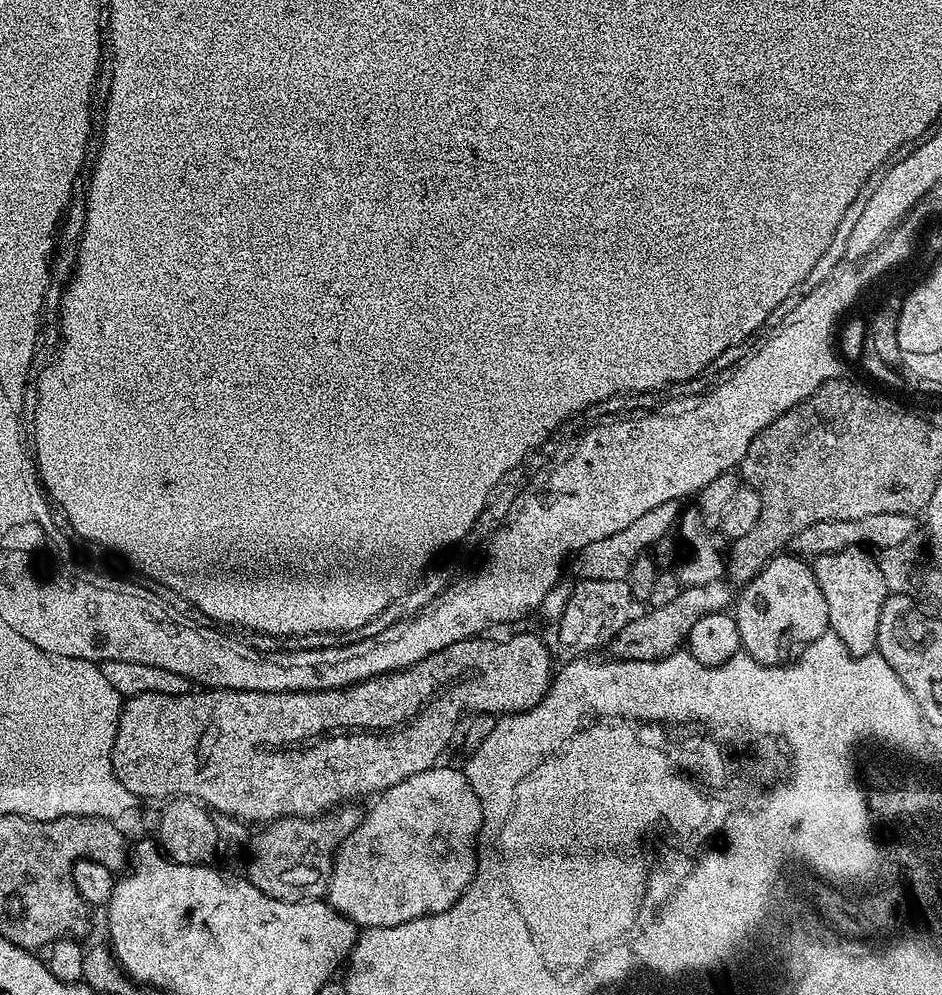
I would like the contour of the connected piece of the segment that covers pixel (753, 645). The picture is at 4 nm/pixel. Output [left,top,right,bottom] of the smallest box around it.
[734,554,829,664]

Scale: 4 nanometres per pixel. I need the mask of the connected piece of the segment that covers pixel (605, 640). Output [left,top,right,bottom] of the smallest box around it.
[556,579,636,662]

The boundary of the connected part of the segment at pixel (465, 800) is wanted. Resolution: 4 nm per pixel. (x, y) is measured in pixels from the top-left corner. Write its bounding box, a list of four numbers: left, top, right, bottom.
[326,767,484,929]

